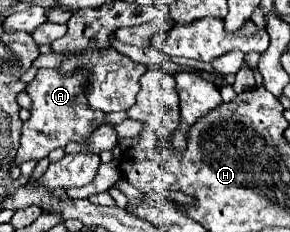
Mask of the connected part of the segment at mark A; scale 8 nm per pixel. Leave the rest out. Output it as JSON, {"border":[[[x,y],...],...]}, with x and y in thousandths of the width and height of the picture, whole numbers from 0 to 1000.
{"border":[[[134,297],[128,332],[93,366],[93,401],[114,435],[107,461],[107,513],[79,530],[72,565],[72,634],[59,651],[59,711],[100,694],[100,685],[148,685],[183,642],[224,634],[245,599],[300,599],[293,582],[314,582],[348,539],[348,513],[362,487],[314,478],[300,461],[300,427],[286,409],[286,315],[272,323],[203,323],[203,306],[162,306]]]}

